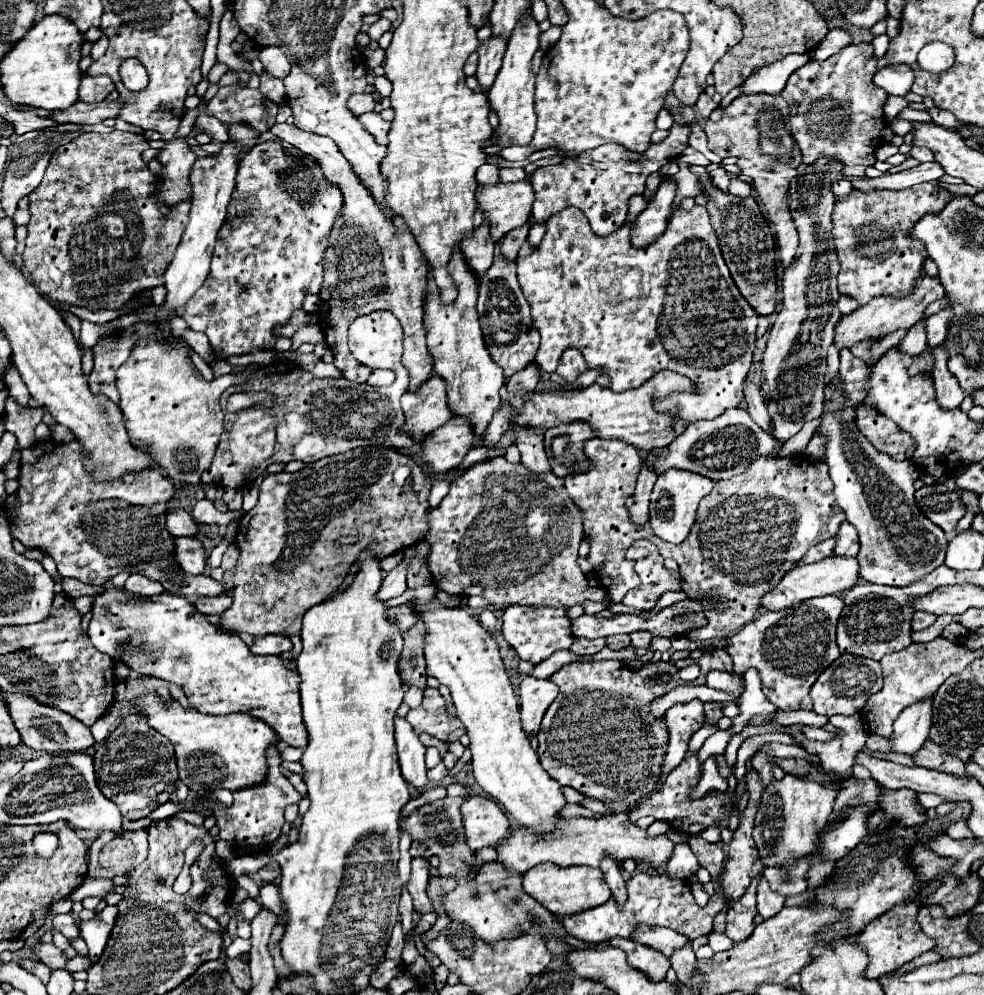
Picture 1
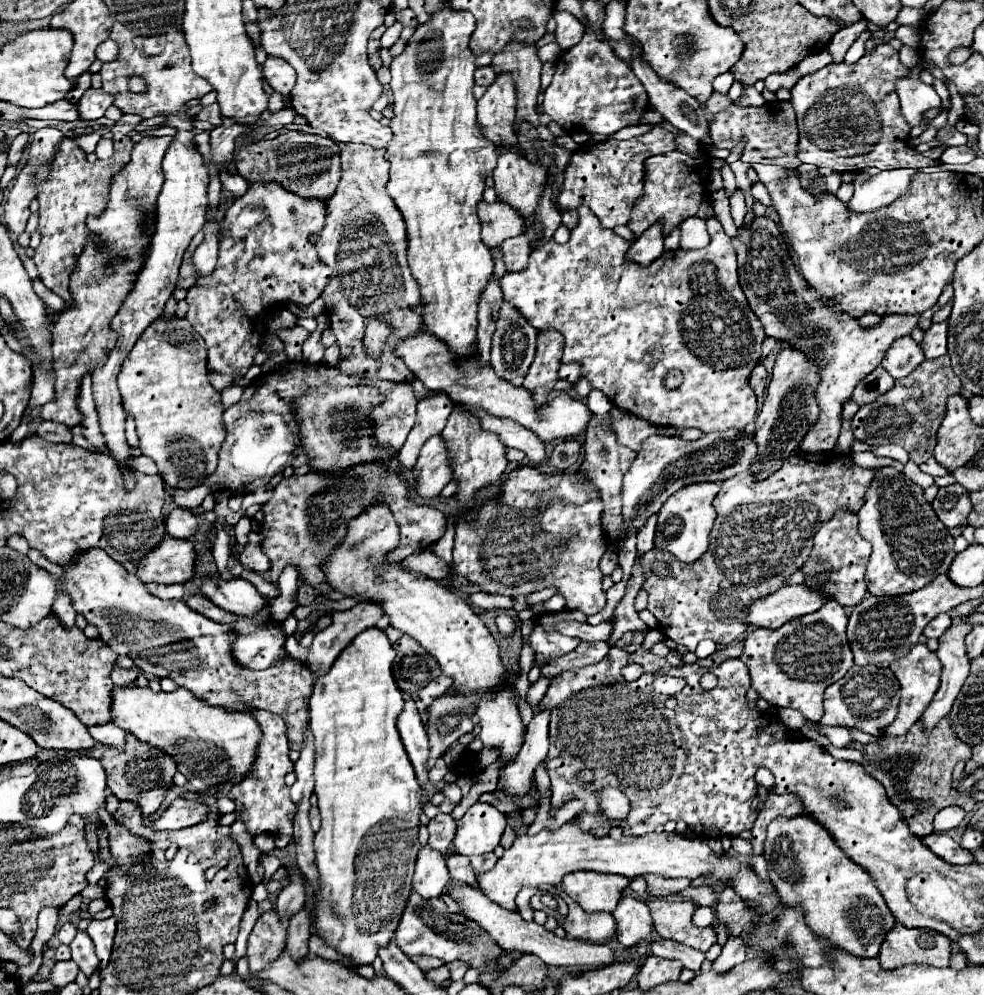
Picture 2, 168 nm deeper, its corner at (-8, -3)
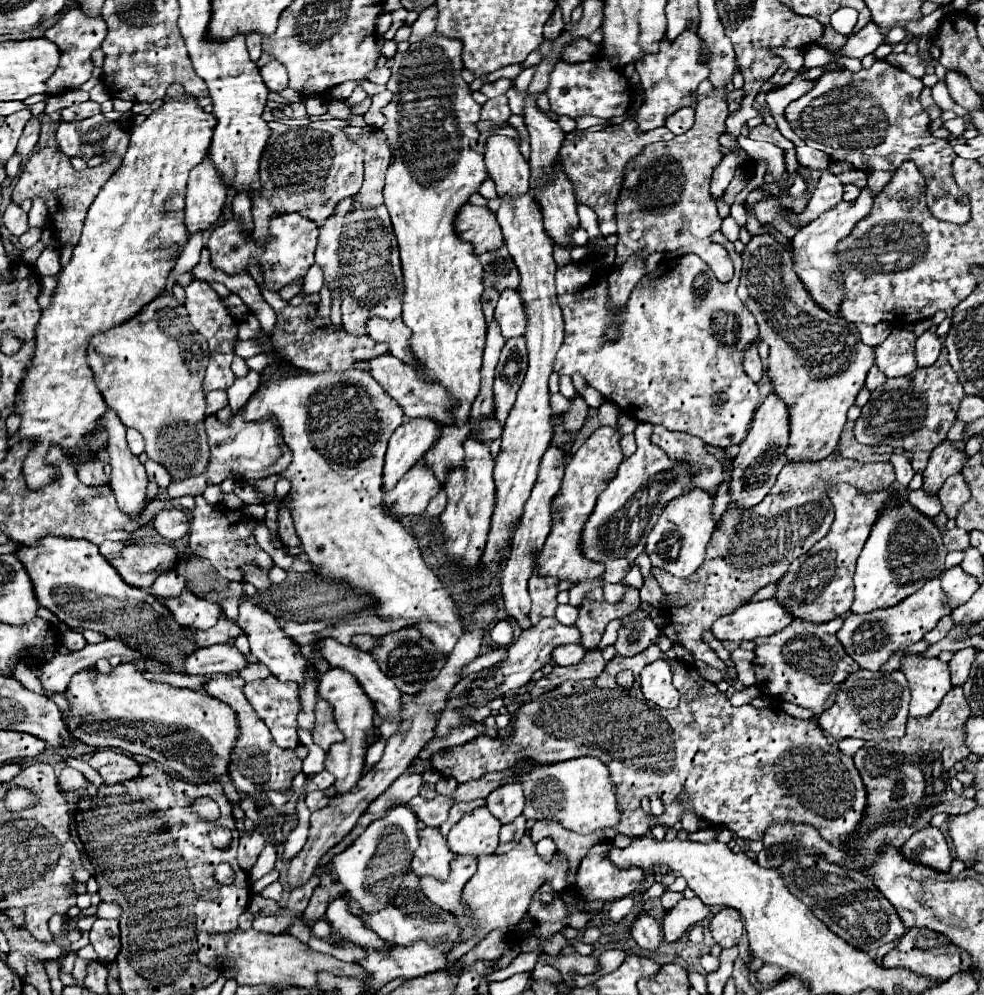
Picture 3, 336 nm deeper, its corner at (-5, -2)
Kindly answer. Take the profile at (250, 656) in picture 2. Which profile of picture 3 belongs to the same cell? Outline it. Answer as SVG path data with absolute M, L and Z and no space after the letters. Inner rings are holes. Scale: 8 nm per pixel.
M235 644L197 648L185 662L187 674L231 674L249 666L247 656Z

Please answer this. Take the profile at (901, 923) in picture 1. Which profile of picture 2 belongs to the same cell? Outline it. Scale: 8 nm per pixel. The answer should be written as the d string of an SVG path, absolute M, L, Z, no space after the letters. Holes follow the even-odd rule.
M896 923L894 931L886 935L882 949L880 949L880 965L884 969L896 969L906 963L924 963L932 967L948 967L950 965L950 953L952 953L952 941L936 931L930 929L908 929L900 923Z

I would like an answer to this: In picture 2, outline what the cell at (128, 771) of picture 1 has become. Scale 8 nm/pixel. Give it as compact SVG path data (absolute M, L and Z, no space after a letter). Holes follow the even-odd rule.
M126 735L126 751L124 753L110 747L104 751L100 761L106 771L106 783L114 791L114 795L120 801L132 801L132 803L140 805L140 809L146 817L152 815L160 807L166 791L172 785L172 777L176 773L174 759L170 759L168 755L158 751L156 747L150 747L148 743L138 743L136 739L130 739L128 735Z

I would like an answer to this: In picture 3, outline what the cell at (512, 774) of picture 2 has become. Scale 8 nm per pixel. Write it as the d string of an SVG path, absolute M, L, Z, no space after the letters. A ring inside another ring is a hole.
M519 776L511 778L511 782L495 788L487 796L487 808L493 816L497 816L503 824L513 822L523 812L525 796L523 786L519 786Z

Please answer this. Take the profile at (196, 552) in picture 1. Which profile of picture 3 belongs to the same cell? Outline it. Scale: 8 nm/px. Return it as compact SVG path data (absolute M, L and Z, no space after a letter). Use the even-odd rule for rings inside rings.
M129 544L121 554L109 558L119 576L137 588L149 588L163 570L177 570L177 550L173 544Z

